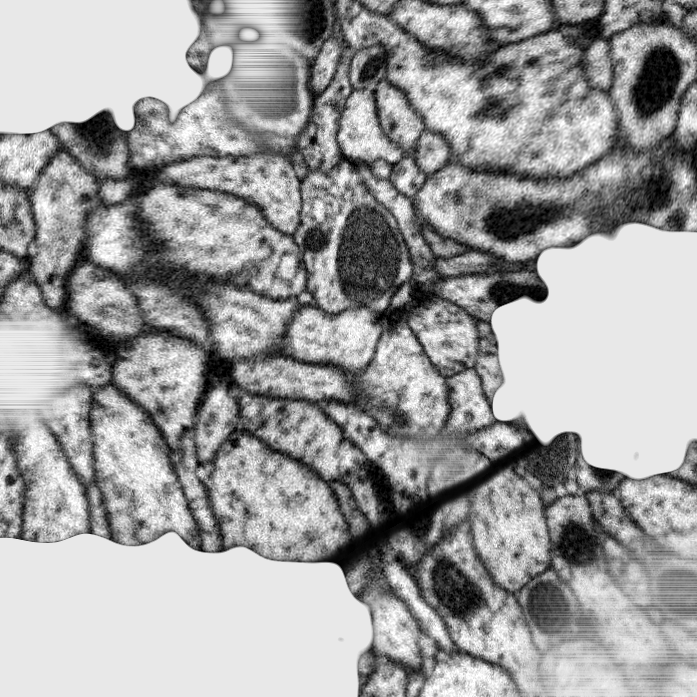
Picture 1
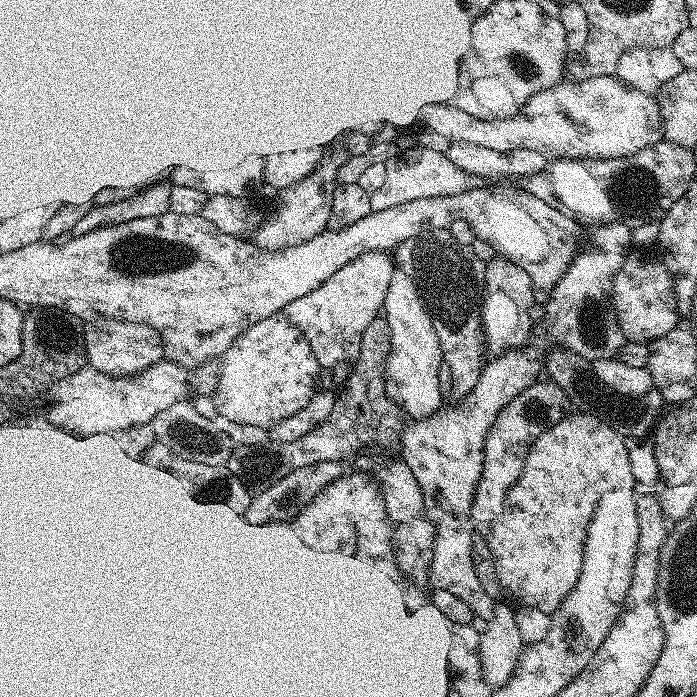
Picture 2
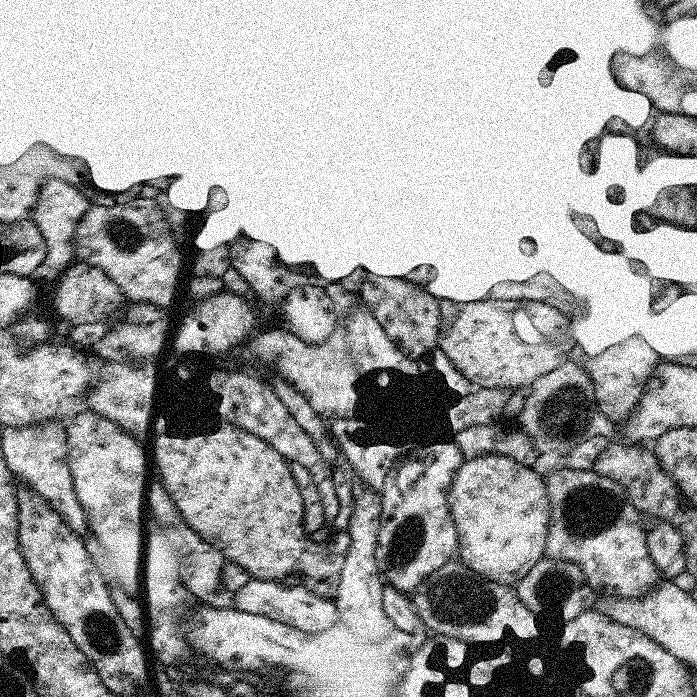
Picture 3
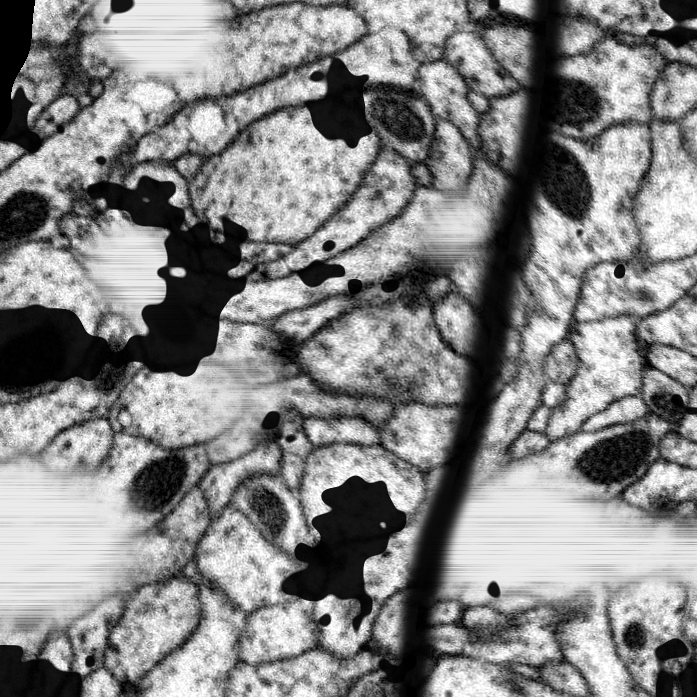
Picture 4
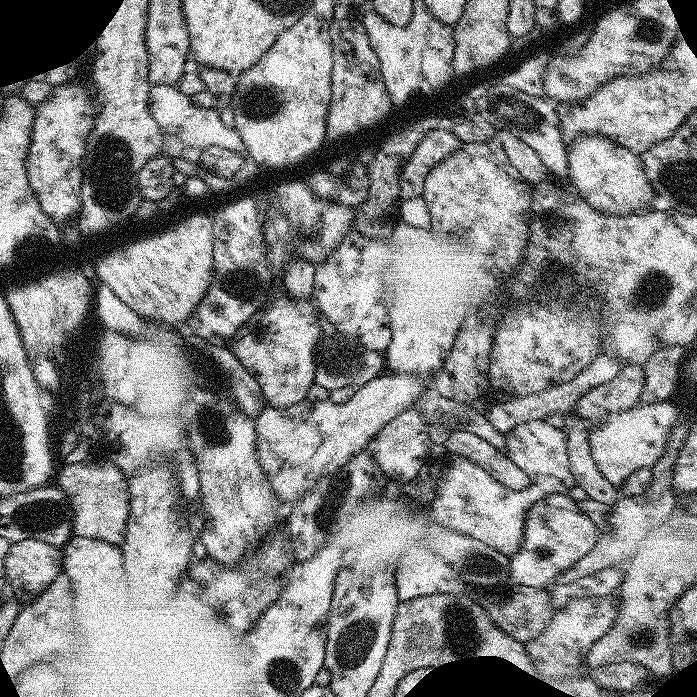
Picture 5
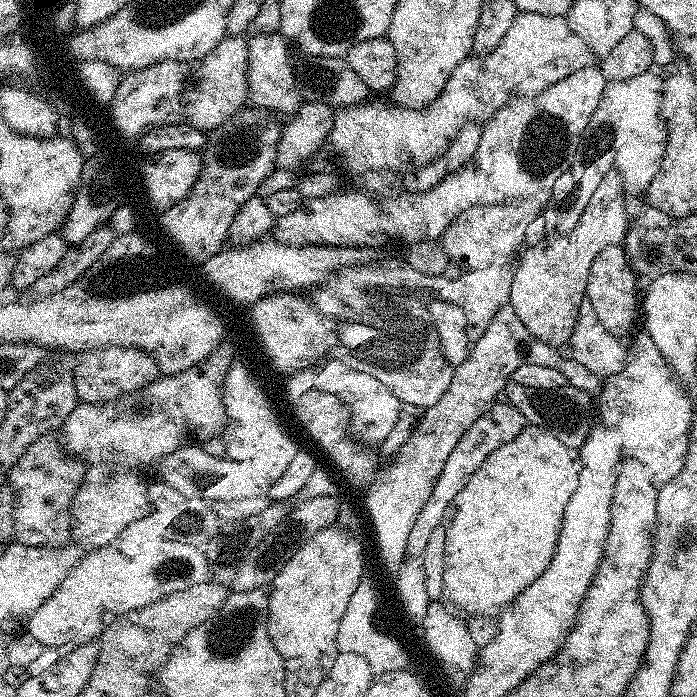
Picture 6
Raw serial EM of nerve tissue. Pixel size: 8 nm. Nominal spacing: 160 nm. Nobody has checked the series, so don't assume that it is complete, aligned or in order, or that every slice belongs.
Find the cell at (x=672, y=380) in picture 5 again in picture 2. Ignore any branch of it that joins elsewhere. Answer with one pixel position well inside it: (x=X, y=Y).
(x=153, y=201)

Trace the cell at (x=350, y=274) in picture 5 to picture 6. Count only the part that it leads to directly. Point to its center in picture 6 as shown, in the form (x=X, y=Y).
(x=376, y=409)

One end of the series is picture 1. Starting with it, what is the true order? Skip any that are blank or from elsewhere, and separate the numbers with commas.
1, 3, 4, 6, 2, 5

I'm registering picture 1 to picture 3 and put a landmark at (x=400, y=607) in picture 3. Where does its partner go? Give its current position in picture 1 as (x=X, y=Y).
(x=409, y=597)

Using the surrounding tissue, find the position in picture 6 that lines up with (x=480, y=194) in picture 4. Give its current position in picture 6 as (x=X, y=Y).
(x=498, y=363)

